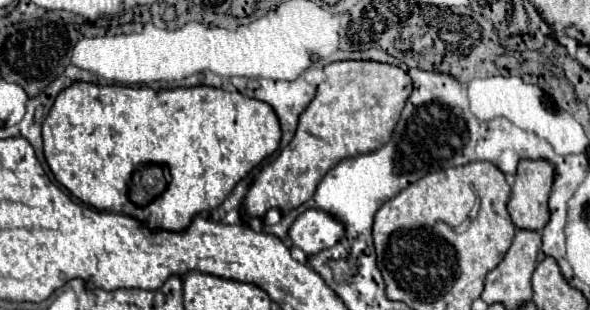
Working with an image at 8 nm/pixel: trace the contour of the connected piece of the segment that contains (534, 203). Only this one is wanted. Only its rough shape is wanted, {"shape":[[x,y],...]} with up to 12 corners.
{"shape":[[521,159],[507,211],[517,229],[549,221],[555,169]]}

